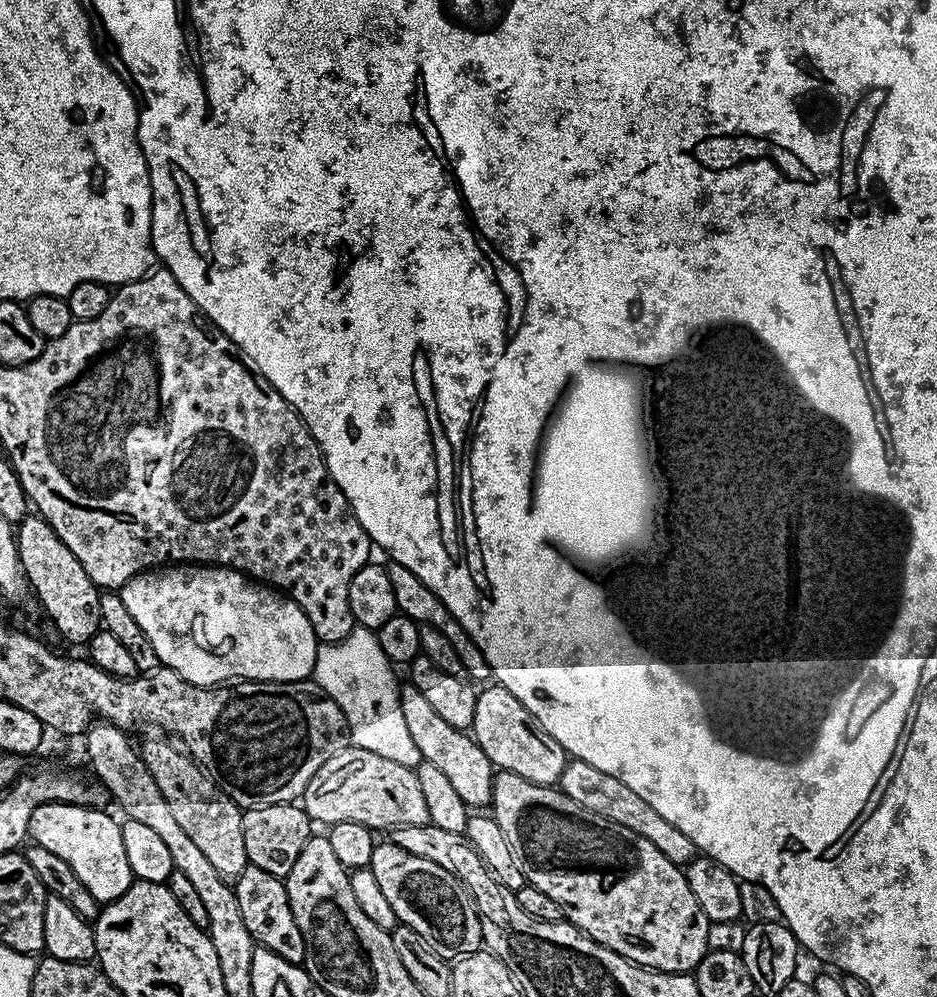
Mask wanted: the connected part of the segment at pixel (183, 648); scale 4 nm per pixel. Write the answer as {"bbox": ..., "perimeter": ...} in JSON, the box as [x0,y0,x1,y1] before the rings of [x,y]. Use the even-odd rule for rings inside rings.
{"bbox":[119,562,318,686],"perimeter":[[[180,562],[175,566],[161,566],[155,570],[139,572],[134,578],[124,583],[119,589],[122,602],[126,602],[126,610],[134,617],[134,622],[142,626],[146,638],[150,638],[150,646],[154,646],[154,654],[158,654],[161,665],[172,668],[182,678],[186,678],[192,684],[203,684],[205,686],[220,686],[225,682],[232,682],[239,678],[245,680],[307,680],[313,675],[316,666],[316,649],[318,641],[306,614],[287,595],[281,594],[271,586],[265,586],[234,568],[221,568],[219,566],[201,566],[191,562]]]}

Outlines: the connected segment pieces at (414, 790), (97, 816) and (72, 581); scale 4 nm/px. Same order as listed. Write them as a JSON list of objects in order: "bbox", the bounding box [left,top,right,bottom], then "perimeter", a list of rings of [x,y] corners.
[{"bbox":[302,746,430,830],"perimeter":[[[349,746],[334,758],[329,758],[322,770],[310,778],[302,797],[304,813],[317,825],[331,826],[338,822],[358,822],[373,830],[422,826],[430,821],[430,810],[426,810],[426,798],[418,783],[415,768],[401,766],[374,754],[374,750],[362,750]]]},{"bbox":[28,804,134,902],"perimeter":[[[40,804],[34,814],[30,814],[28,819],[28,835],[38,846],[50,850],[50,854],[58,854],[74,874],[78,874],[78,879],[82,881],[82,886],[94,894],[94,898],[101,902],[116,900],[134,882],[130,862],[126,862],[126,846],[122,846],[122,830],[118,820],[112,816],[107,816],[107,811],[99,808],[83,808],[77,804]]]},{"bbox":[14,514,102,645],"perimeter":[[[29,514],[20,521],[14,532],[18,554],[26,570],[26,578],[32,583],[39,607],[52,619],[54,627],[64,640],[72,644],[87,645],[93,634],[101,631],[102,621],[98,602],[101,589],[82,570],[82,562],[70,554],[70,546],[54,534],[52,527],[39,514]]]}]

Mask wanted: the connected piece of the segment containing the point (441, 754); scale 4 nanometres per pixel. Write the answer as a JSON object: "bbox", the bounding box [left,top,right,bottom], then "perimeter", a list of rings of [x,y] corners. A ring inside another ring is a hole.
{"bbox":[399,682,494,810],"perimeter":[[[404,682],[399,685],[399,690],[402,719],[406,721],[406,730],[410,730],[410,738],[414,738],[414,746],[418,746],[420,759],[434,762],[434,766],[446,774],[454,791],[469,809],[480,810],[483,804],[484,807],[491,805],[494,769],[482,746],[478,746],[467,731],[450,726],[450,722],[442,722],[442,718],[430,710],[430,702],[420,693],[418,686]]]}

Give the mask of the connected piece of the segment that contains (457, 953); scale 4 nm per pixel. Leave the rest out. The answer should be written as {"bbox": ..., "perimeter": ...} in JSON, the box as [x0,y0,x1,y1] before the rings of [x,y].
{"bbox":[370,842,481,962],"perimeter":[[[391,842],[377,843],[370,867],[397,921],[410,926],[410,930],[418,930],[439,956],[452,962],[481,951],[480,915],[476,912],[476,904],[463,882],[450,874],[450,870]]]}

